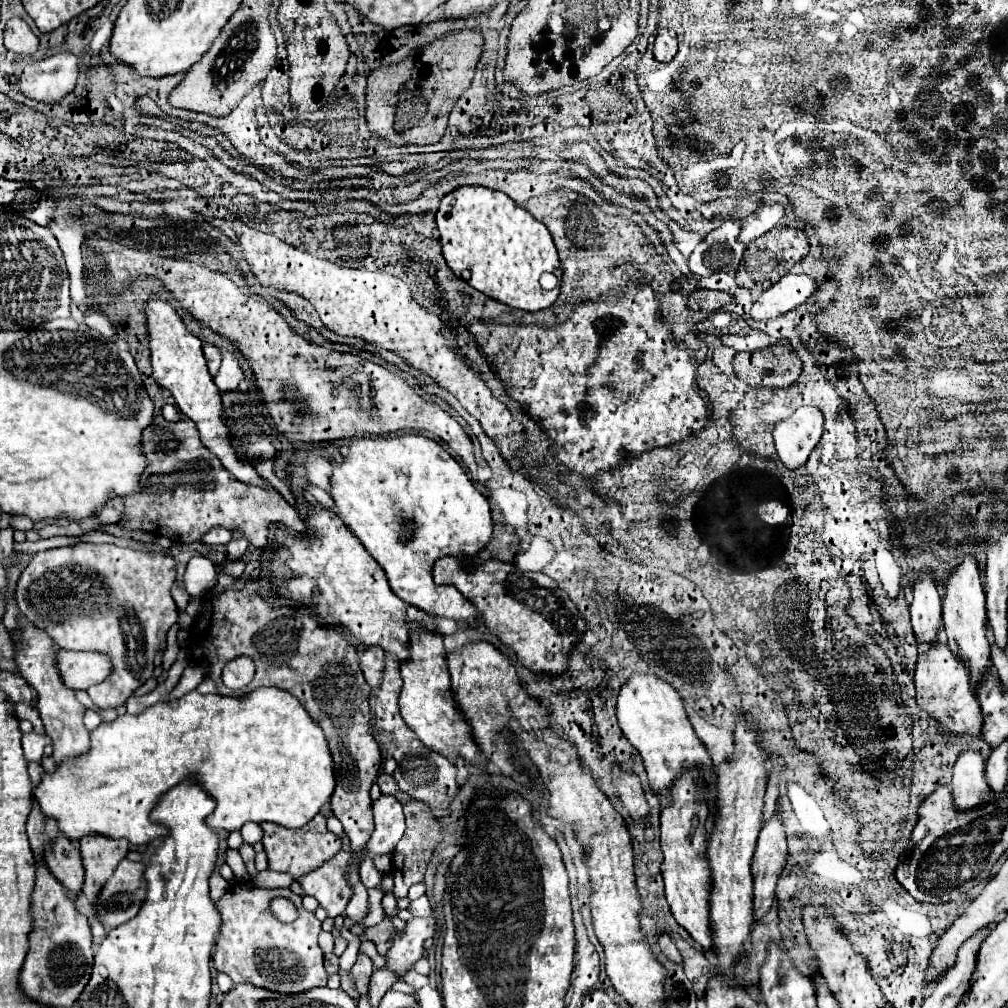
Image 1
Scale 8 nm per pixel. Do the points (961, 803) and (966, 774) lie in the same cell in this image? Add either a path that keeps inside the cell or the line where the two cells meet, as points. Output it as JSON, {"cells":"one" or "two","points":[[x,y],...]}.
{"cells":"one","points":[[963,789]]}

